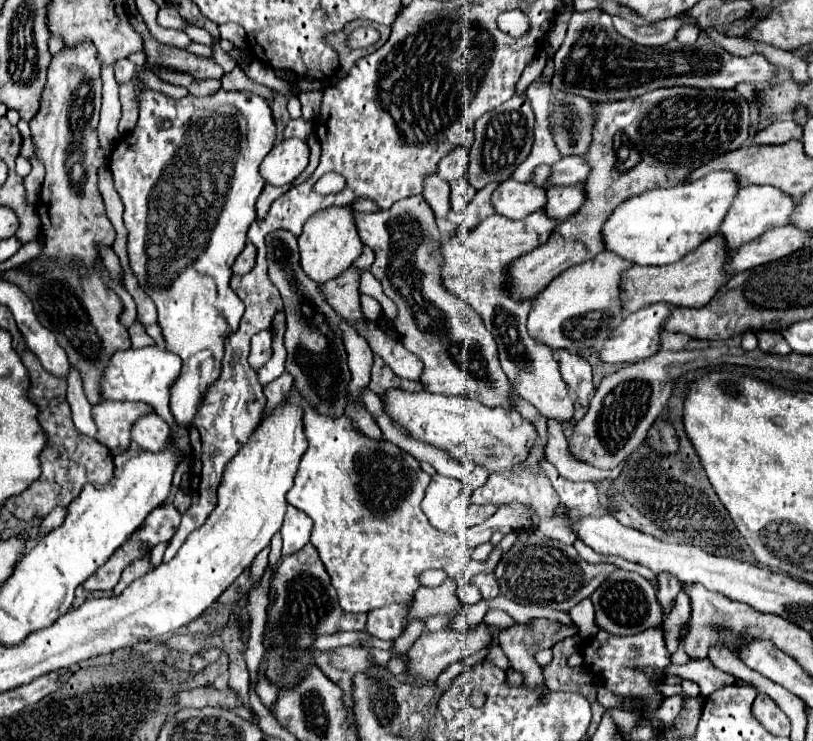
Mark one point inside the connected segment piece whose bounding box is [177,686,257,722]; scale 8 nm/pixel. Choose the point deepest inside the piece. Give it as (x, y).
(209, 696)

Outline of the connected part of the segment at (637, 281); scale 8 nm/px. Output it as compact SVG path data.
M719 234L703 240L691 254L685 254L679 262L667 266L631 266L621 274L619 282L619 300L623 310L635 312L643 306L665 302L671 306L685 306L685 308L701 308L713 296L715 290L723 282L727 282L727 274L723 274L723 262L727 262L727 246L723 246L723 238Z

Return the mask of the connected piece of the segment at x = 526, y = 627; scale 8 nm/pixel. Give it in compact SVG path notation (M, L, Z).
M542 618L533 619L533 622L527 622L525 624L515 624L515 626L507 628L507 630L501 630L499 636L497 636L497 640L499 640L501 650L509 658L511 668L523 674L523 684L529 686L529 688L541 690L541 688L545 688L545 684L543 684L545 680L543 680L543 670L541 668L535 668L535 652L537 650L543 650L543 648L551 648L559 640L563 640L567 636L573 636L573 634L575 634L575 628L573 626L557 624L555 621Z

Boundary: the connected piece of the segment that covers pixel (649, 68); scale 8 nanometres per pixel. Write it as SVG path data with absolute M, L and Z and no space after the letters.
M573 10L569 30L563 46L555 54L553 88L579 94L597 102L615 102L623 98L637 98L647 90L665 86L695 86L695 88L735 88L741 82L763 84L775 78L777 68L763 56L735 56L721 46L685 46L671 40L663 46L641 46L621 36L601 10L577 12Z

